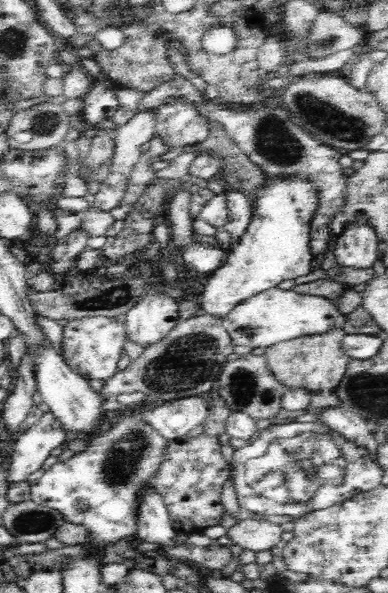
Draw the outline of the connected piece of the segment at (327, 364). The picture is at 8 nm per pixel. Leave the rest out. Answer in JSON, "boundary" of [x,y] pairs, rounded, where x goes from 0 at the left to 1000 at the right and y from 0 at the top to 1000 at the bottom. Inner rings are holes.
{"boundary":[[[858,555],[832,567],[796,567],[727,575],[683,589],[693,629],[745,661],[784,656],[802,669],[832,659],[863,659],[884,642],[902,602],[887,595],[879,580],[889,562],[884,555]]]}

